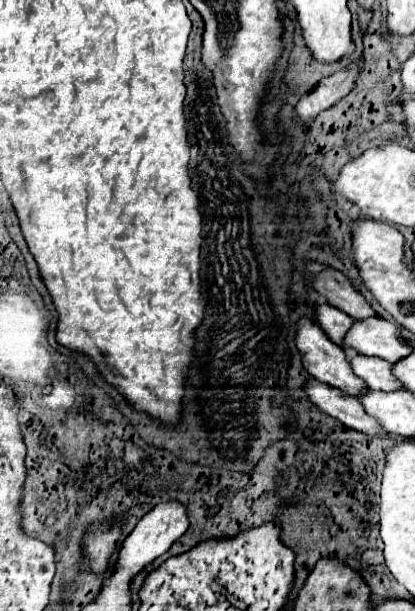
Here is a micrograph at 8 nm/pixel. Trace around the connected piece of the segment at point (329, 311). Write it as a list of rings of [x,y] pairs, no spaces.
[[[319,305],[317,307],[317,323],[333,343],[341,345],[347,331],[353,325],[353,319],[347,313],[343,313],[331,305]]]

